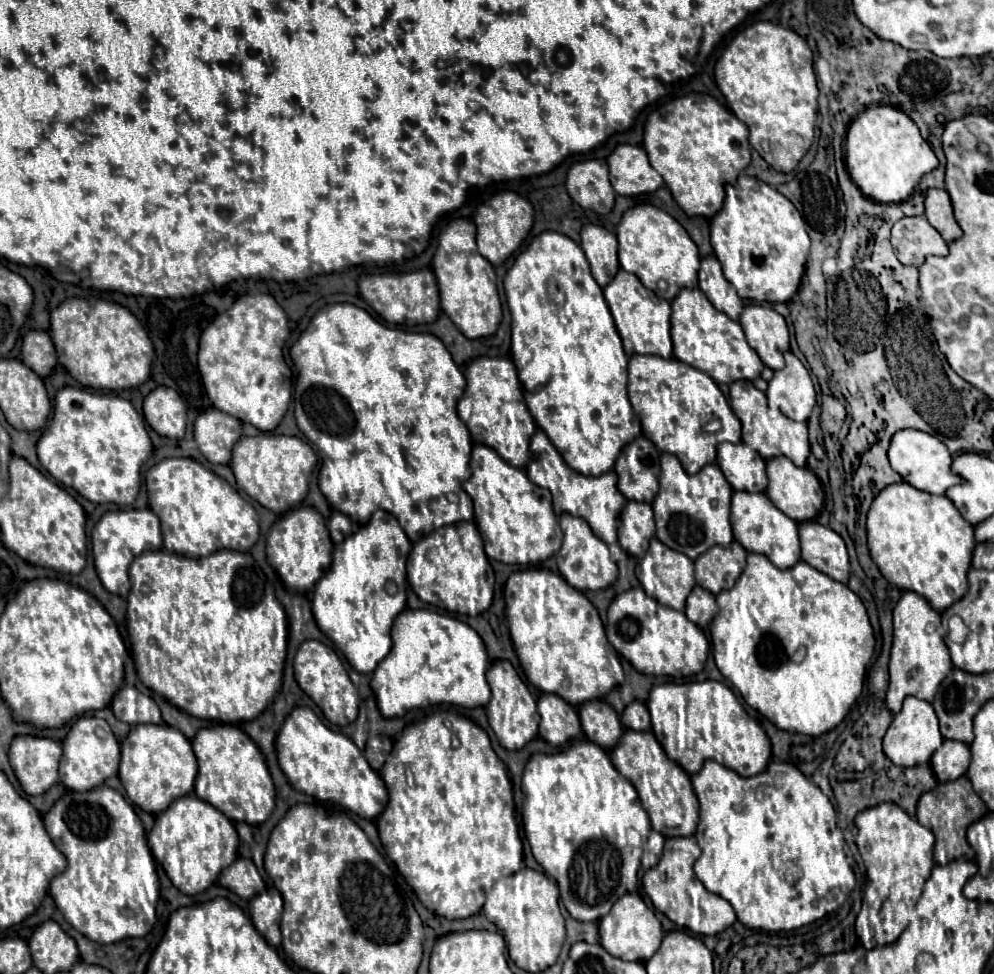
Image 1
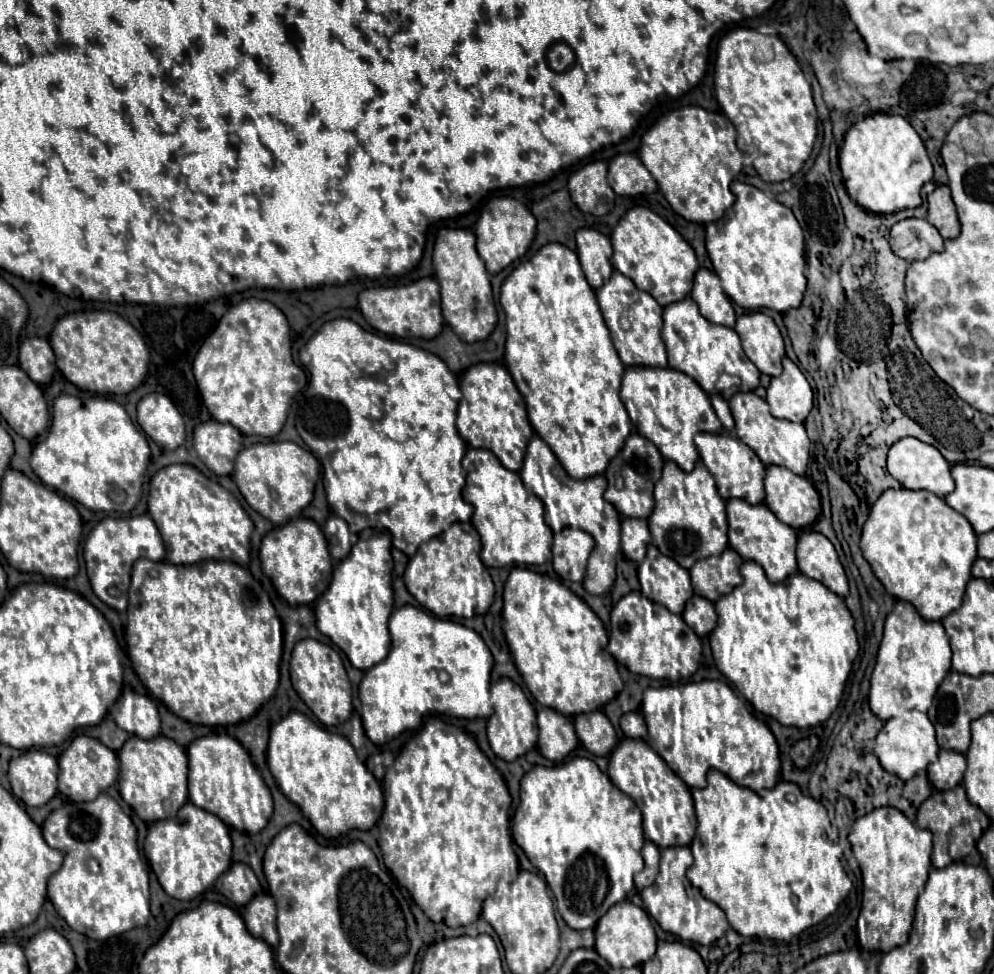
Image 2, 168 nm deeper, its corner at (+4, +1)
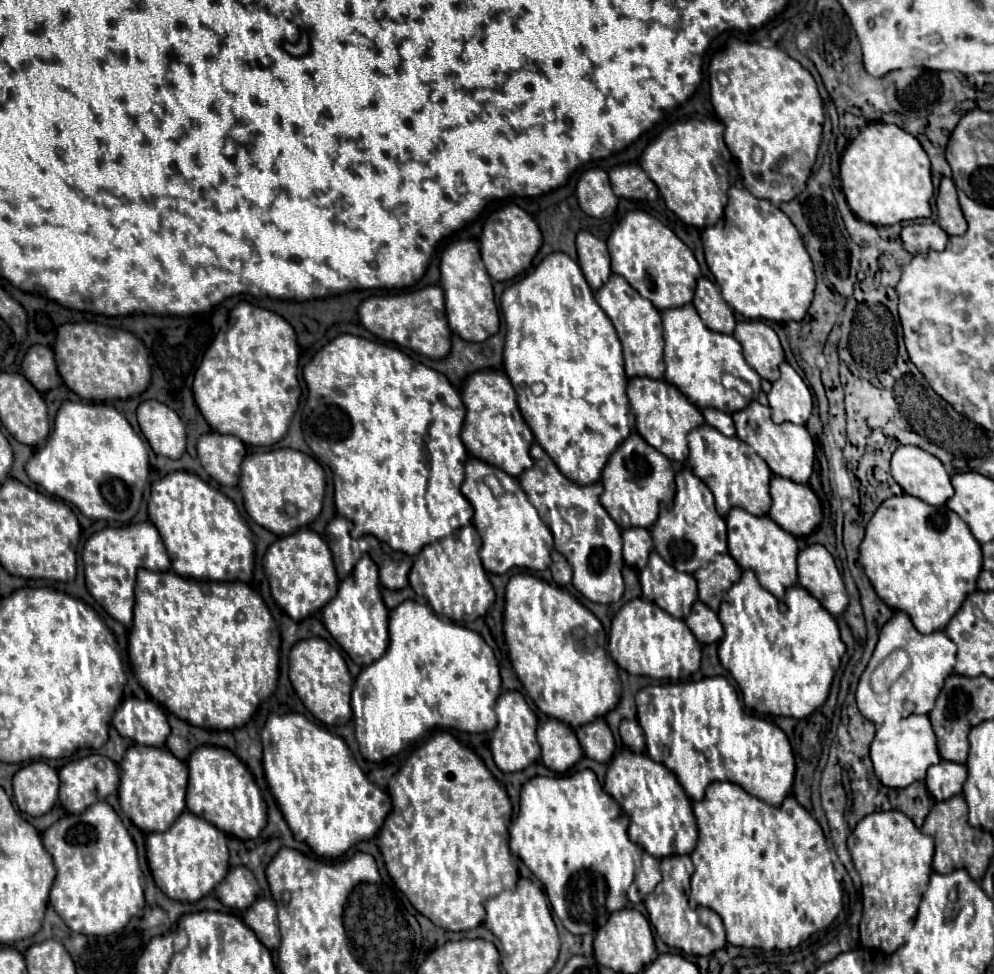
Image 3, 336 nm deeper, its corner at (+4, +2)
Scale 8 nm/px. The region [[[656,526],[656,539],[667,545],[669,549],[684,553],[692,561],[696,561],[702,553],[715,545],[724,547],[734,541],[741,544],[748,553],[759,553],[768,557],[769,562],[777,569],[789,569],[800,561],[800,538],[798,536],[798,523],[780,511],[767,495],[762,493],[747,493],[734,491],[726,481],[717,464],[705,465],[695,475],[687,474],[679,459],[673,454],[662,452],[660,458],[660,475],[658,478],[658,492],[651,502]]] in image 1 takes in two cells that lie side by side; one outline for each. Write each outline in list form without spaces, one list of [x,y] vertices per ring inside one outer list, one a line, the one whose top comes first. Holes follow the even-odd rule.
[[[662,452],[658,492],[650,504],[655,518],[656,539],[694,562],[715,545],[731,545],[734,540],[730,523],[733,493],[734,489],[717,464],[705,465],[699,473],[689,475],[677,457]]]
[[[734,491],[730,506],[730,523],[734,541],[748,553],[759,553],[768,557],[777,569],[789,569],[800,561],[800,538],[798,523],[780,511],[767,495]]]

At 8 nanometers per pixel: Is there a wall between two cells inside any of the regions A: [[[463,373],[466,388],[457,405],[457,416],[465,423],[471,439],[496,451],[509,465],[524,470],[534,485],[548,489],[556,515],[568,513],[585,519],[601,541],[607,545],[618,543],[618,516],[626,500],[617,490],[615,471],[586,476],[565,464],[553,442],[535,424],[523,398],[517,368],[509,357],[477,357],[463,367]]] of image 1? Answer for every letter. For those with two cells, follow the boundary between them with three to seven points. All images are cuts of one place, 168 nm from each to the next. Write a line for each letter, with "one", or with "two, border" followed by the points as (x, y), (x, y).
A: two, border (538, 428), (530, 439), (529, 452), (531, 457), (524, 469)

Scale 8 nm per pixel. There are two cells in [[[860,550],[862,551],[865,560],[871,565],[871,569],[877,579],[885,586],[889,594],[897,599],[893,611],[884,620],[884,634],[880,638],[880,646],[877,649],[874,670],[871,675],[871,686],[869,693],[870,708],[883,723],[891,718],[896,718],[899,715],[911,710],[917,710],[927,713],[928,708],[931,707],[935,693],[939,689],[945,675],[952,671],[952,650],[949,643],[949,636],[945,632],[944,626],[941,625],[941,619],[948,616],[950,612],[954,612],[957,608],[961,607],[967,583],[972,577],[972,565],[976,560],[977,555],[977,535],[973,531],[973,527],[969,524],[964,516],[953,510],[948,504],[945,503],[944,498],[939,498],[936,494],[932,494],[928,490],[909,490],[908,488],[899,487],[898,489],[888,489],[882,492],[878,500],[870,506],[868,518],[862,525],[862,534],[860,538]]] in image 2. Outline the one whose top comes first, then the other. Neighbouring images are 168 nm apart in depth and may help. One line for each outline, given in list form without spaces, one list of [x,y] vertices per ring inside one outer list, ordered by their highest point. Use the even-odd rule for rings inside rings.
[[[903,487],[883,491],[870,506],[868,518],[862,525],[860,550],[889,594],[912,604],[925,620],[936,621],[961,607],[967,583],[972,577],[973,561],[978,557],[976,532],[964,516],[948,506],[944,498],[928,490]]]
[[[897,600],[893,611],[884,620],[884,634],[879,641],[880,646],[877,649],[868,695],[873,714],[885,723],[886,720],[896,718],[911,710],[927,713],[939,685],[945,675],[952,671],[952,650],[949,636],[947,636],[944,626],[941,625],[941,621],[925,620],[917,613],[917,609],[912,604],[905,600]]]

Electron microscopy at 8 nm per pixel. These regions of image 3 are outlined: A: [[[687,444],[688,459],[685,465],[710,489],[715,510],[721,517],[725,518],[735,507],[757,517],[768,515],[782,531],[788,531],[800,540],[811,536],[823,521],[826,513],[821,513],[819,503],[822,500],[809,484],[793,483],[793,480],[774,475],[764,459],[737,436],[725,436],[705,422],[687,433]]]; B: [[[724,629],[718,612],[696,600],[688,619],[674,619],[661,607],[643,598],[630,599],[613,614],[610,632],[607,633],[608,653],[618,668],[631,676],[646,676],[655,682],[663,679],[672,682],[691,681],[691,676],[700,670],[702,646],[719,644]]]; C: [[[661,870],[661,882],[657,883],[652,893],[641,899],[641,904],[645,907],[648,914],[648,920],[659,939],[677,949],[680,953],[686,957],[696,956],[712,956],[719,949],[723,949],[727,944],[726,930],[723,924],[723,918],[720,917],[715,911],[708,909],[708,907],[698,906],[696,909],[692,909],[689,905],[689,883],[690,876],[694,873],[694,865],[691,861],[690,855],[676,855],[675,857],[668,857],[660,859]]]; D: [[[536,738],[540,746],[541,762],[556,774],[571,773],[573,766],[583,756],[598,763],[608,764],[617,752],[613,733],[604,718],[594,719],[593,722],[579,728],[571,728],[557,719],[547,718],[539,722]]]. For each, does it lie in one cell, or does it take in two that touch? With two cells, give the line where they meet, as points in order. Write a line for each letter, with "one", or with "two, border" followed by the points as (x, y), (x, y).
A: two, border (774, 475), (769, 481), (771, 504), (768, 514)
B: two, border (684, 620), (686, 626), (701, 646)
C: one
D: two, border (574, 728), (577, 742), (584, 755)

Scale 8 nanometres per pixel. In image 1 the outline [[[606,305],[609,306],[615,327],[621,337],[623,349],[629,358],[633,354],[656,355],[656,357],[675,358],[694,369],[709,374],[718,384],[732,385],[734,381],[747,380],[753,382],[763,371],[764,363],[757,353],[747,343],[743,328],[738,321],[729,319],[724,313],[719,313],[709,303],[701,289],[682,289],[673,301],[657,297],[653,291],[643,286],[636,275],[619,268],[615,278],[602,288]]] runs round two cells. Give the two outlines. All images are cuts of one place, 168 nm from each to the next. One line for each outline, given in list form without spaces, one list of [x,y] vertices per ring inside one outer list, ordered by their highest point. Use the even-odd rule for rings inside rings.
[[[619,268],[615,278],[602,288],[623,349],[629,358],[633,354],[674,358],[671,340],[671,305],[643,286],[636,275]]]
[[[682,289],[670,305],[671,340],[675,359],[709,374],[718,384],[729,386],[734,381],[753,382],[760,377],[764,363],[749,347],[739,322],[714,309],[701,289]]]

